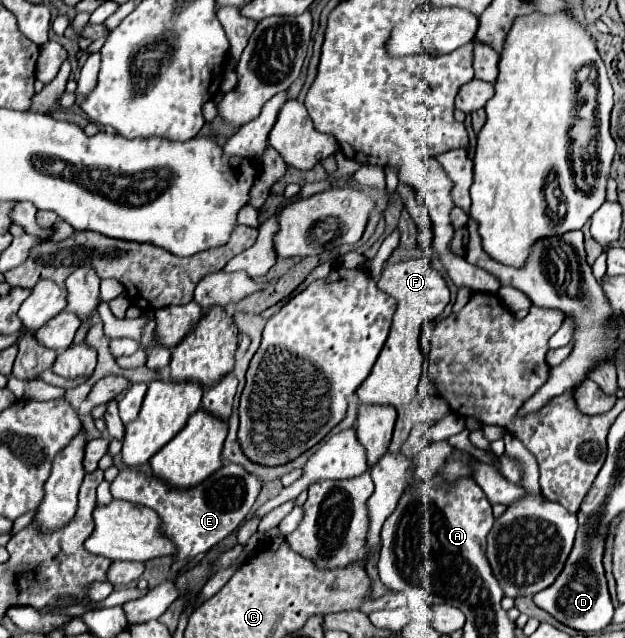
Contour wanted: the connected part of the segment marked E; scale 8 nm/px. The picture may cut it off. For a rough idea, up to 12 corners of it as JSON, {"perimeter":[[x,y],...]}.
{"perimeter":[[226,464],[196,488],[126,468],[110,490],[156,510],[176,560],[246,520],[260,480]]}

